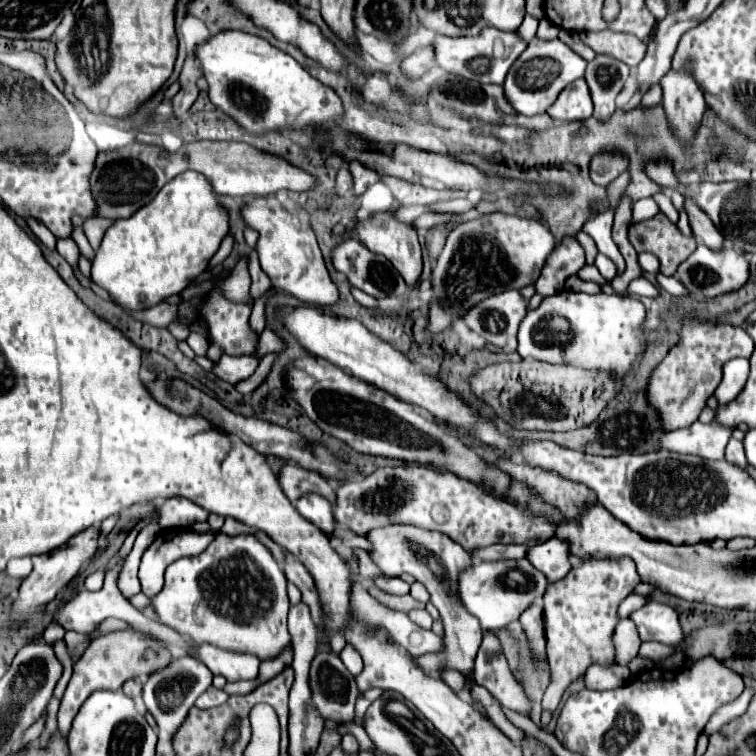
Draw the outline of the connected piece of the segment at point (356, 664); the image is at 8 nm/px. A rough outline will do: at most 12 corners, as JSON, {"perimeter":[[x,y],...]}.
{"perimeter":[[350,645],[342,649],[340,659],[357,676],[364,665],[360,653]]}

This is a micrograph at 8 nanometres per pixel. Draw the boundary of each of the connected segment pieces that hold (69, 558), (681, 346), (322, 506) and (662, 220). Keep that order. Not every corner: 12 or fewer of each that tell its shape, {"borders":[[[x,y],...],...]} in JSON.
{"borders":[[[100,525],[32,557],[14,615],[50,603],[98,551]],[[684,321],[652,371],[664,431],[692,425],[722,365],[750,357],[742,327]],[[306,495],[296,509],[326,535],[334,533],[332,505]],[[664,213],[630,225],[638,253],[654,253],[664,275],[696,249]]]}

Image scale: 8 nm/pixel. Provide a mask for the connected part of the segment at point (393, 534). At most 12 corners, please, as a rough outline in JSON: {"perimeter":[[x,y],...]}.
{"perimeter":[[412,525],[368,533],[372,561],[414,575],[444,623],[444,649],[414,657],[428,675],[472,673],[482,629],[460,605],[472,555]]}

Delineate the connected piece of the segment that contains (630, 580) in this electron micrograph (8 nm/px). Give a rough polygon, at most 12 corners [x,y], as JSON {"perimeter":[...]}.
{"perimeter":[[630,557],[592,559],[544,593],[556,711],[588,665],[614,665]]}

